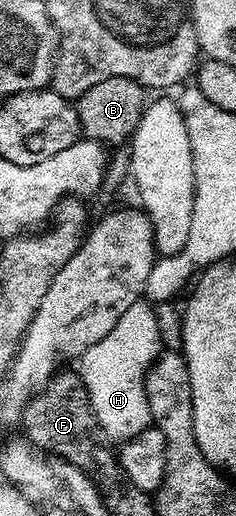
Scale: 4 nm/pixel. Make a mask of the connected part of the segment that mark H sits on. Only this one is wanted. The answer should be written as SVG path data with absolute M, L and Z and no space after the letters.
M140 298L135 304L128 306L128 310L124 310L120 322L116 322L116 326L112 326L112 330L108 330L108 334L104 334L104 338L100 338L100 342L96 342L96 346L88 346L86 353L80 357L80 364L82 364L80 375L88 390L92 410L100 422L103 432L111 441L125 442L131 440L136 434L140 434L144 429L151 427L150 407L146 397L146 375L154 364L154 359L162 351L160 326L156 326L156 314L153 307L145 299Z

